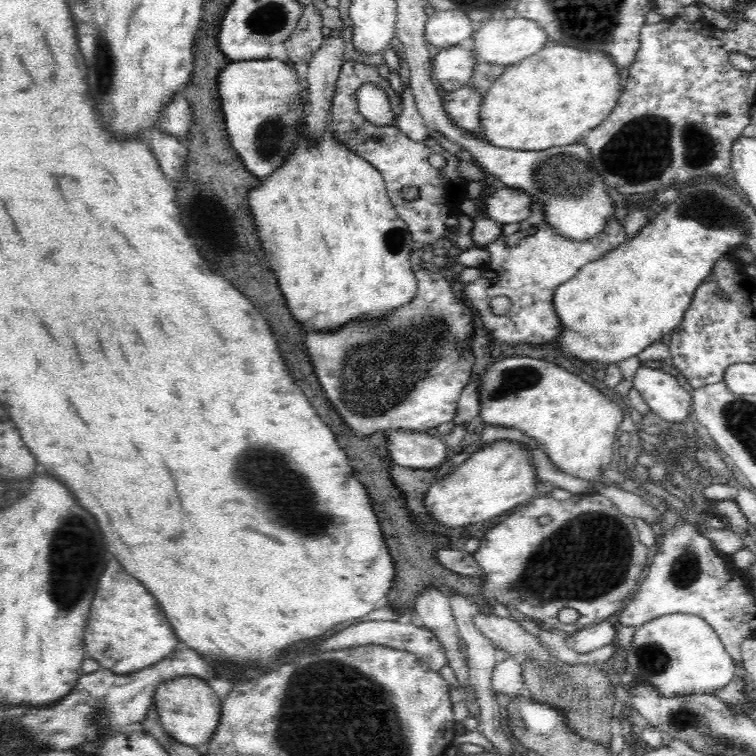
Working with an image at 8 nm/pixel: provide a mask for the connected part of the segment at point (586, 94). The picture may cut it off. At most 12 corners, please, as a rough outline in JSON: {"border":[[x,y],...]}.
{"border":[[550,43],[480,106],[490,144],[574,144],[614,110],[614,59]]}

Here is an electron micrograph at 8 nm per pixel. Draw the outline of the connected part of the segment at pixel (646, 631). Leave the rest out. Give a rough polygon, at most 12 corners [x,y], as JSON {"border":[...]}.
{"border":[[697,614],[639,626],[625,661],[666,698],[712,693],[736,668]]}

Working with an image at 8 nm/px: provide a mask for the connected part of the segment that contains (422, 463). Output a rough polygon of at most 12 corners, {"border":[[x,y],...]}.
{"border":[[394,429],[386,435],[392,462],[436,468],[451,453],[439,437]]}

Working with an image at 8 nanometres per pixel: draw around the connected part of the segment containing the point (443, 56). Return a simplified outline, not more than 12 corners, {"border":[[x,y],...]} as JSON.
{"border":[[458,44],[440,49],[430,69],[444,91],[472,78],[474,52]]}

